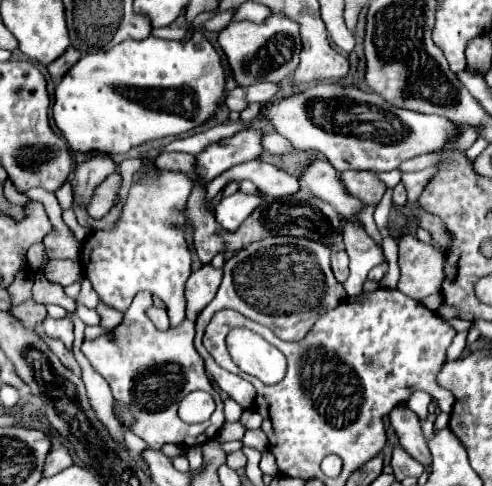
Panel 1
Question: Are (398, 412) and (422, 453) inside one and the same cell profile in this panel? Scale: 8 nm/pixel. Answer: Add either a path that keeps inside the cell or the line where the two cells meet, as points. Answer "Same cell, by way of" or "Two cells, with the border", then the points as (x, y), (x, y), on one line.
Same cell, by way of (411, 433)

